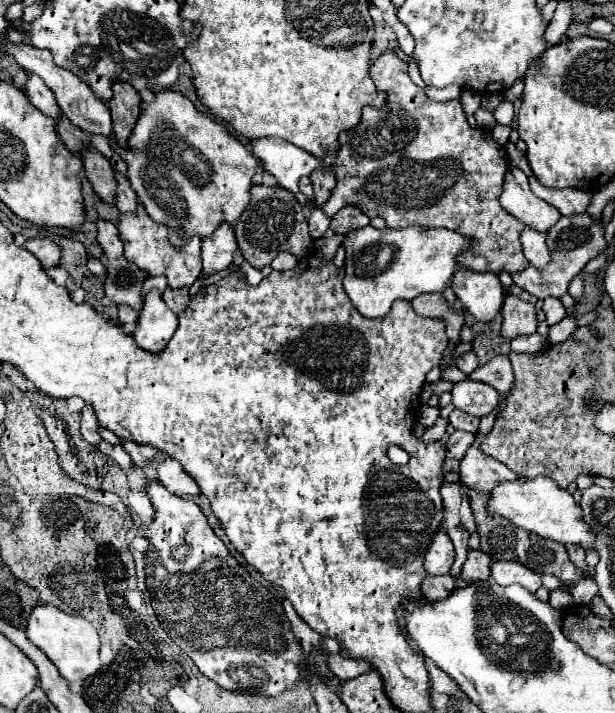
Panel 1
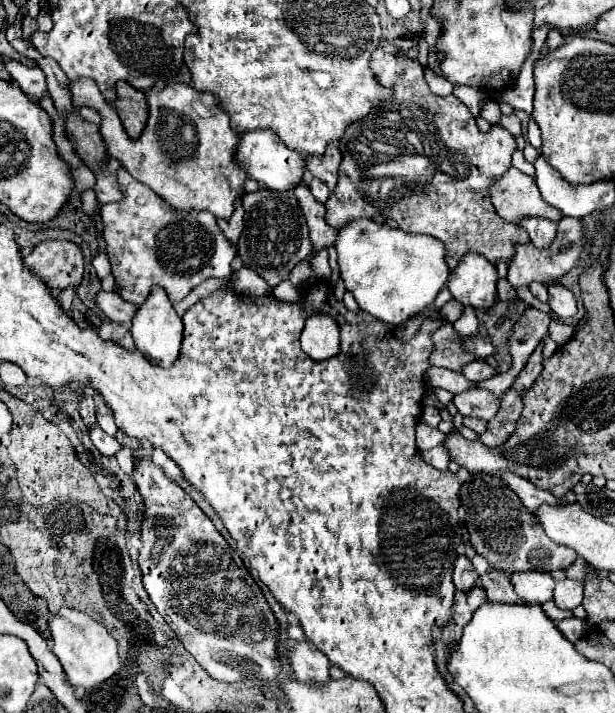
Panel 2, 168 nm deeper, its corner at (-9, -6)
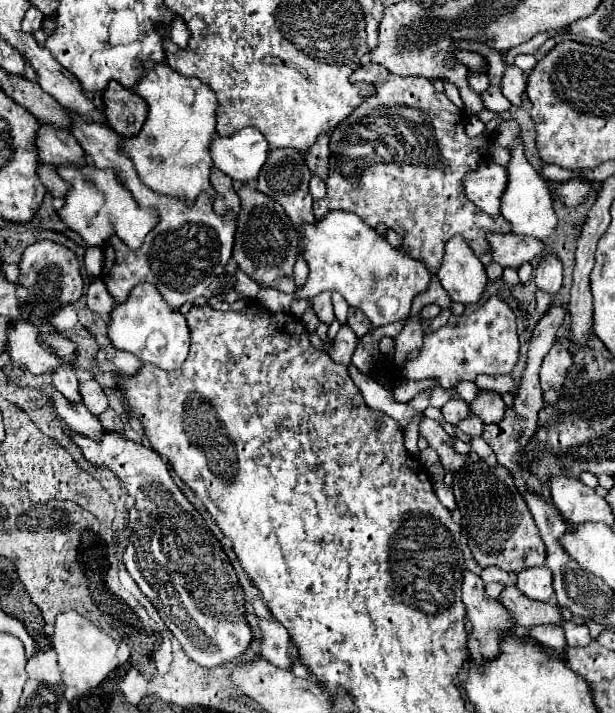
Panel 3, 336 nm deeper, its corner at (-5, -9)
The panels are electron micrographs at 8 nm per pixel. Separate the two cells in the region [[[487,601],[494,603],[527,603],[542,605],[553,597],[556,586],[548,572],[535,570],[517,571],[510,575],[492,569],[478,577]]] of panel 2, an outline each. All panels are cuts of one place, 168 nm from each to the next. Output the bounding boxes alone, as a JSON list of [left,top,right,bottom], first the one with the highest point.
[[478,569,524,603],[510,570,556,605]]

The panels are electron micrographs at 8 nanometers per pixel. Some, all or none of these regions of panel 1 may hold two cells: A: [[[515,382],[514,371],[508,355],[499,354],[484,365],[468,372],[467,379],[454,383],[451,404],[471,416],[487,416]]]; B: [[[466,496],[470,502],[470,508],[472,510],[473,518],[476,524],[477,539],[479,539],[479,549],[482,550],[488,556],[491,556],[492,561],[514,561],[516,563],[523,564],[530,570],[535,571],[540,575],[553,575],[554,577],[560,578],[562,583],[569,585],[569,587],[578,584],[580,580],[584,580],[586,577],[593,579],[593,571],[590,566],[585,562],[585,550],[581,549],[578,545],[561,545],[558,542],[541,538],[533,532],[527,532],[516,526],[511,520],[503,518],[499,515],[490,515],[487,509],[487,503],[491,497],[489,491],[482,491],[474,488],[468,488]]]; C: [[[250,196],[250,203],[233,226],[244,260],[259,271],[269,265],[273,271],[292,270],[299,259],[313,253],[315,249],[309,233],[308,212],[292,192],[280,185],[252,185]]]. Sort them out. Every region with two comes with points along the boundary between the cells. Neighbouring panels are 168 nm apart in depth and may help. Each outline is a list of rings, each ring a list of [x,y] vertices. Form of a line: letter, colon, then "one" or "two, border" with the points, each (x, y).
A: two, border (467, 379), (487, 383), (501, 400)
B: two, border (566, 545), (569, 559), (586, 576)
C: two, border (298, 259), (292, 253), (281, 251), (271, 261), (271, 264)

